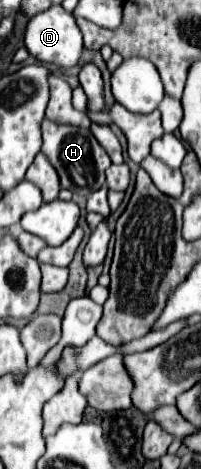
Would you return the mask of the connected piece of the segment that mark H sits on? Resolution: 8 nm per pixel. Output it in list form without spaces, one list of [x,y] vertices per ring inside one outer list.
[[[43,119],[41,131],[43,131],[41,151],[47,155],[47,159],[59,173],[61,187],[77,195],[91,195],[93,191],[105,185],[105,169],[111,165],[111,159],[107,157],[107,151],[99,145],[99,141],[95,141],[93,133],[87,127],[61,125],[61,123]]]

